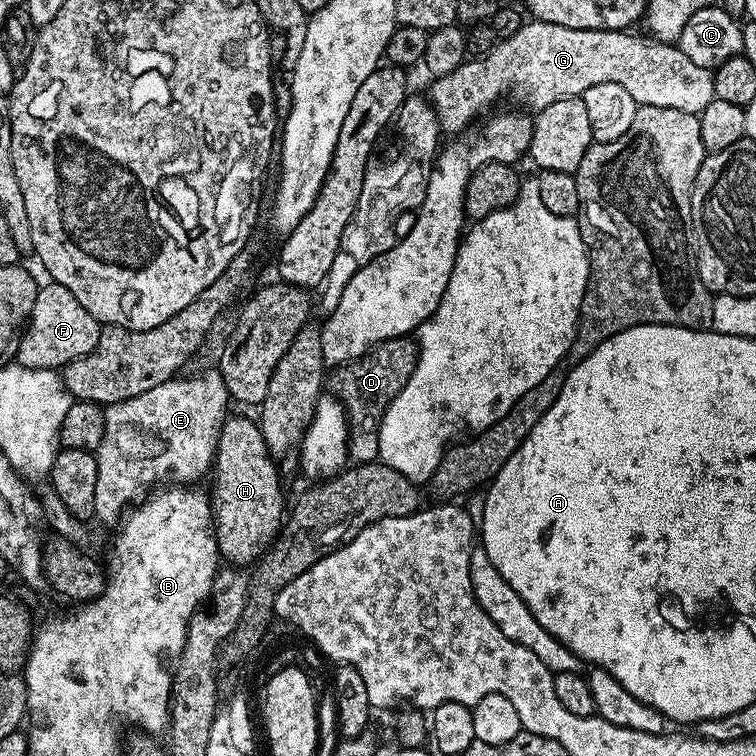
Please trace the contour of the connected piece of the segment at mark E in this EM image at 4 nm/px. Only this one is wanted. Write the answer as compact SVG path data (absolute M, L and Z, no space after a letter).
M219 370L180 379L167 380L154 386L154 390L146 390L146 394L104 408L104 433L95 451L98 462L95 519L110 523L116 516L116 508L131 505L147 484L157 483L156 476L160 482L167 481L164 480L167 476L177 476L180 482L196 482L207 468L209 471L213 467L216 437L230 412L226 382Z

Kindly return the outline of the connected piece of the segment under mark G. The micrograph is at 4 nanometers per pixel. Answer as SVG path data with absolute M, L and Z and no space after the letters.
M532 18L525 22L510 38L497 39L484 56L469 59L450 74L433 79L430 103L436 112L439 125L445 133L460 132L472 116L479 112L487 113L492 103L503 94L504 88L517 88L528 96L541 96L541 101L561 100L564 96L583 97L590 86L598 82L618 82L636 100L637 105L666 106L670 110L686 110L699 114L714 99L713 69L703 68L686 54L675 43L662 44L645 35L631 36L628 30L607 32L606 30L574 30L570 26L554 26L550 22Z

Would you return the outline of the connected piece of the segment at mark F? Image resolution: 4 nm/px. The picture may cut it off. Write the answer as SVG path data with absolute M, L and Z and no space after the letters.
M48 282L45 288L43 285L36 289L34 310L20 337L15 363L28 368L63 369L65 364L90 354L90 350L98 346L101 327L100 321L94 319L66 286Z

